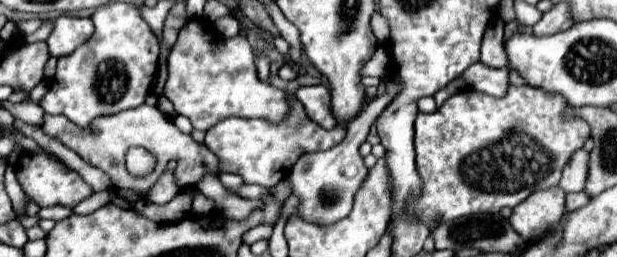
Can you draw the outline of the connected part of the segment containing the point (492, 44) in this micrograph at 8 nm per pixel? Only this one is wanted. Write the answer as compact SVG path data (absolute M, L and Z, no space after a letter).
M495 19L485 31L481 45L481 63L493 68L506 67L508 60L504 50L503 27L501 19Z

